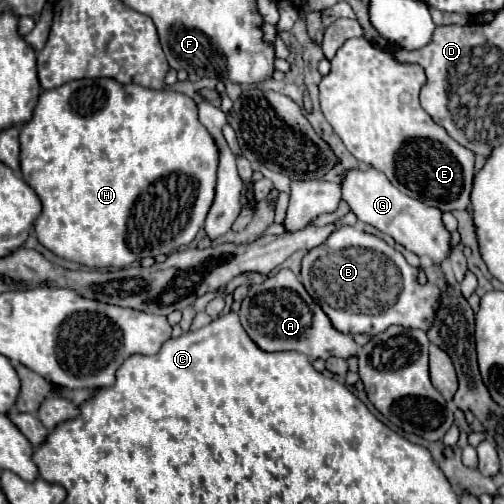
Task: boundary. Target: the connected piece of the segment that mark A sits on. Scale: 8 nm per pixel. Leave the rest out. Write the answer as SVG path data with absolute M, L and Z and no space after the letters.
M282 269L258 285L250 285L238 315L242 327L262 351L300 351L310 361L320 357L348 359L350 355L358 353L354 339L332 327L326 313L320 309L320 305L314 303L314 299L290 269Z

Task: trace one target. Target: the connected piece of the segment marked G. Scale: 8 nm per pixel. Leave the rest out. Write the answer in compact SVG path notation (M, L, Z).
M374 167L366 169L348 169L342 175L342 199L350 205L356 217L382 233L390 235L398 245L416 253L418 257L430 257L434 263L440 263L448 257L448 237L450 233L442 225L442 213L436 207L428 207L418 199L412 199L400 193L384 173Z

